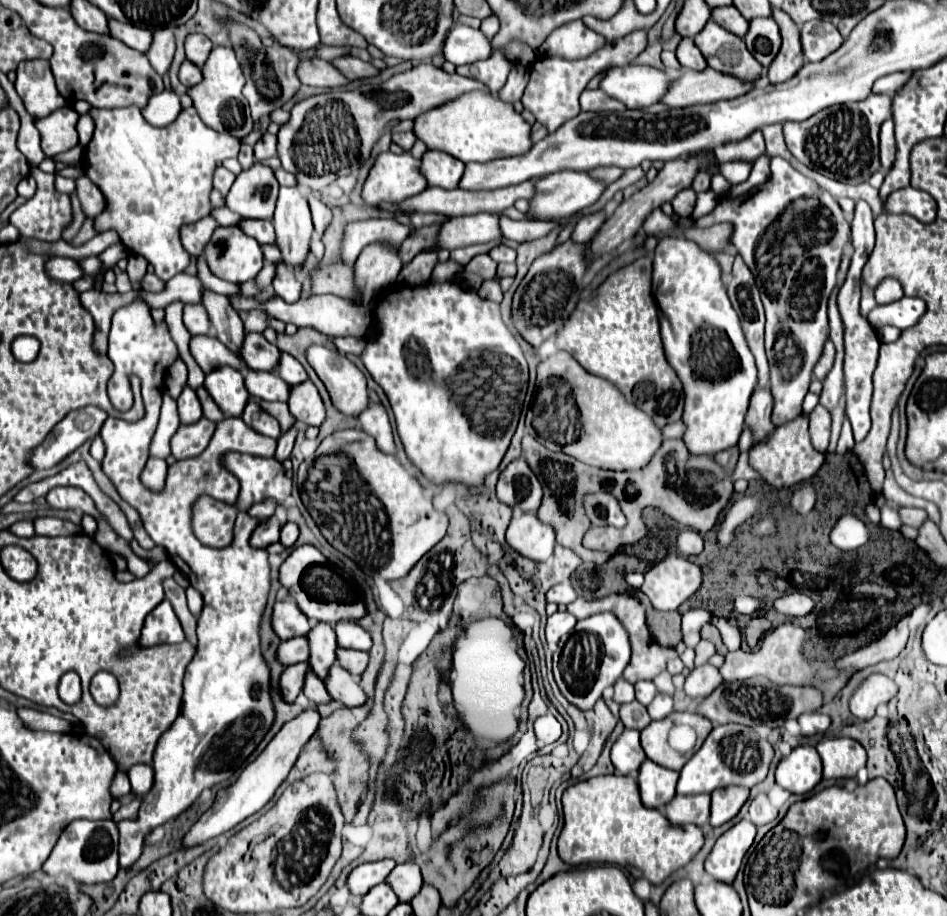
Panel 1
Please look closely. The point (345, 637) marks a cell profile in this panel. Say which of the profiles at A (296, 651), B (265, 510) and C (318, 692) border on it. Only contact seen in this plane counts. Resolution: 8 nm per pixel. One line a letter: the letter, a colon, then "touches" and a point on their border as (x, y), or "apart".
A: apart
B: apart
C: apart

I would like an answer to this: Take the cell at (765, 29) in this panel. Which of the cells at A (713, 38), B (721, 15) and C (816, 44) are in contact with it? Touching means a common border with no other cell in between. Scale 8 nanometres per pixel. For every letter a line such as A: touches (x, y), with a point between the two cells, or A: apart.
A: touches (752, 53)
B: touches (748, 29)
C: apart

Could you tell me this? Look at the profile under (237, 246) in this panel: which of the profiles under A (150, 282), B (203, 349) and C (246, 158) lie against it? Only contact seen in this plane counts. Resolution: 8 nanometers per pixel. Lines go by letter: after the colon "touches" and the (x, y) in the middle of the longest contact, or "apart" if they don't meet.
A: apart
B: apart
C: apart

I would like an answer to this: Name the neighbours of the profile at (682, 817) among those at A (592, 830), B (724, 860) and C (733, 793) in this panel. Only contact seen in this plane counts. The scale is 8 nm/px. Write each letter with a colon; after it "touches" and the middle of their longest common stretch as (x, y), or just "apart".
A: touches (682, 824)
B: apart
C: touches (709, 809)

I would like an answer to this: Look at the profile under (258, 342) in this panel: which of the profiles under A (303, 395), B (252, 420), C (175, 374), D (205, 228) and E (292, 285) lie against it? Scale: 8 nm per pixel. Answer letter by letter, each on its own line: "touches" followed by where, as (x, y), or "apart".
A: apart
B: apart
C: apart
D: apart
E: apart

